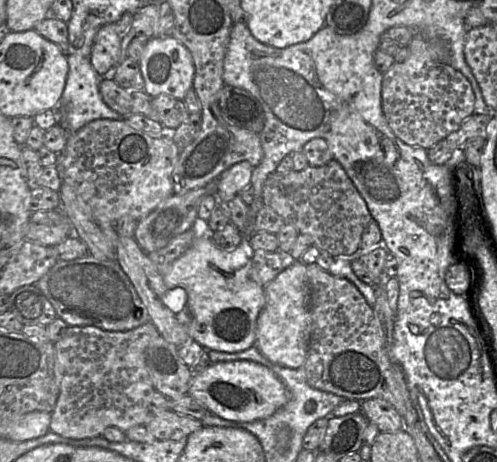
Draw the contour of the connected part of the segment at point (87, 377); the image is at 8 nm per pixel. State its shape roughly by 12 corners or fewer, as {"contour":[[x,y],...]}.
{"contour":[[69,326],[54,343],[50,431],[144,425],[161,336]]}

